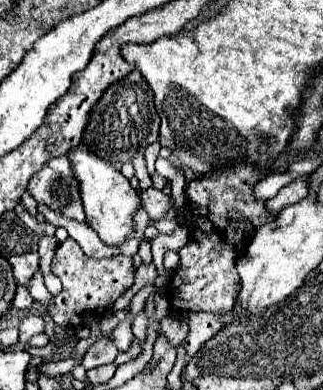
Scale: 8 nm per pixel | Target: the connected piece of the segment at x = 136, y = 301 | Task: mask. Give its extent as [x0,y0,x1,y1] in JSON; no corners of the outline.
[130,285,155,318]

